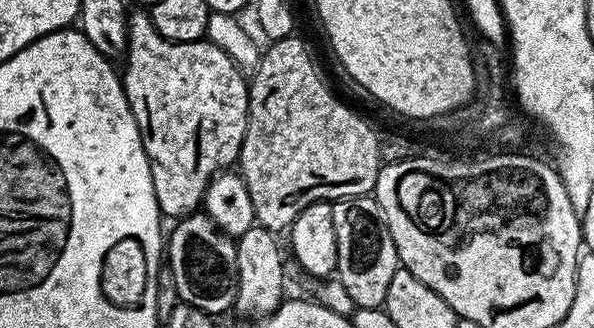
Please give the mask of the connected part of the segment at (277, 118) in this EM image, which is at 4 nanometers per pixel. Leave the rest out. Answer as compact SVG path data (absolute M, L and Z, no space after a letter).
M298 35L283 37L271 42L263 52L259 64L253 70L248 87L248 126L244 142L240 148L238 158L238 172L240 178L246 183L246 191L250 191L250 203L254 203L254 215L256 224L264 229L273 231L287 230L298 219L298 215L306 207L319 201L334 202L344 197L367 197L376 188L376 180L382 168L380 160L380 137L375 133L354 110L348 105L343 105L338 98L332 94L332 89L322 79L307 45L298 38Z

